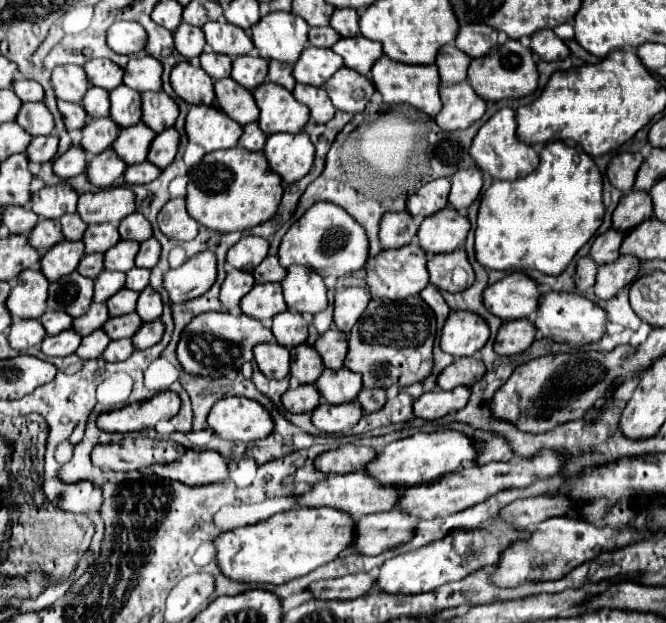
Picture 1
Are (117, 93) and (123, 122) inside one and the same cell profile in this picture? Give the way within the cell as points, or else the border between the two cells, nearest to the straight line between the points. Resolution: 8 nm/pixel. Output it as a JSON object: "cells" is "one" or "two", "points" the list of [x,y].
{"cells":"one","points":[[120,118]]}

